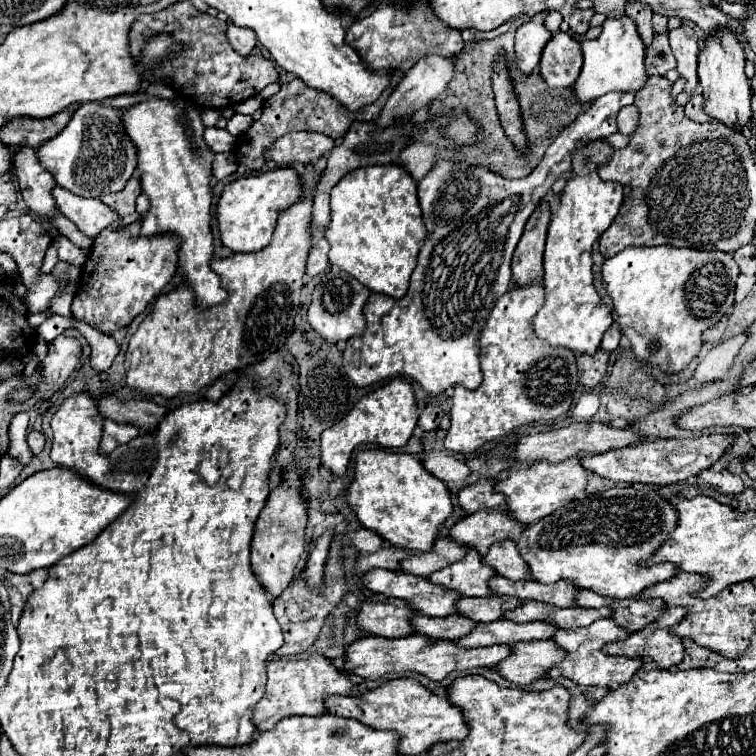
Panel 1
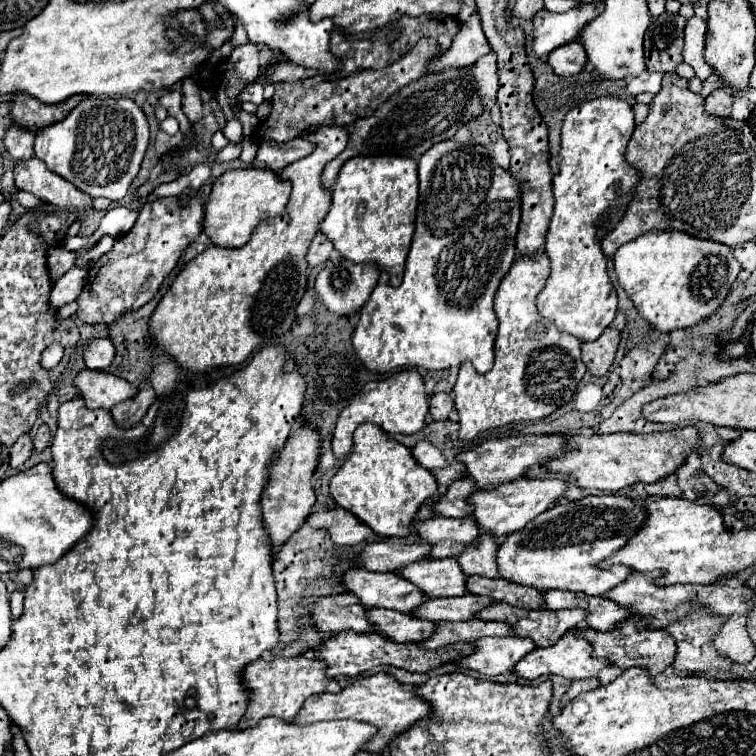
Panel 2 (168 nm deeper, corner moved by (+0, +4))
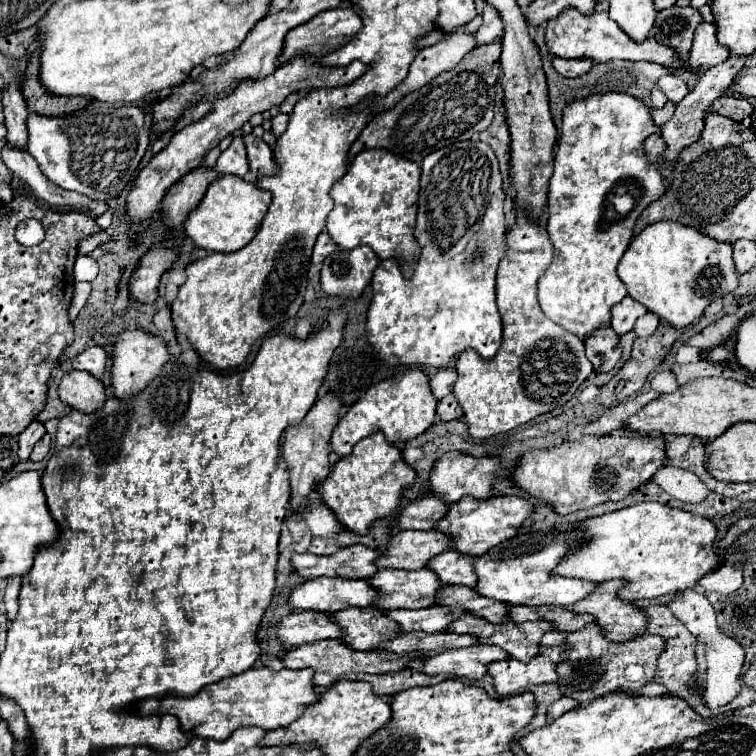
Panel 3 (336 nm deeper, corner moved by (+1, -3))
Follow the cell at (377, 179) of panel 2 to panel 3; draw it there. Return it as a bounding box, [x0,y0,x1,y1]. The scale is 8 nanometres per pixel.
[326,150,420,276]

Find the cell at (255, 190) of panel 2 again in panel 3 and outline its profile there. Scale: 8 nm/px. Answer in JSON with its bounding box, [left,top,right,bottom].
[184,176,270,252]

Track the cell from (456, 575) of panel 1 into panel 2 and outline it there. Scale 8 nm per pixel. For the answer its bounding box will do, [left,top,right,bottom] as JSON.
[399,557,467,597]

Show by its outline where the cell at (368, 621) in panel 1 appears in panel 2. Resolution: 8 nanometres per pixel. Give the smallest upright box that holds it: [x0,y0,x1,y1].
[311,593,375,633]

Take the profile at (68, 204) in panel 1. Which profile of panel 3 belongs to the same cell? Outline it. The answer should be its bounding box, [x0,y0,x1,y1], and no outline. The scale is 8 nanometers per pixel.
[2,144,106,216]

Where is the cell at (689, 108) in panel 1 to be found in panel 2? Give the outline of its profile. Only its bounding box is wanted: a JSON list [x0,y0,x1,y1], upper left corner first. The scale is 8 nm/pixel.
[705,87,733,117]

